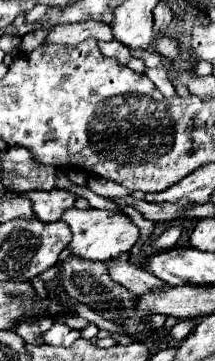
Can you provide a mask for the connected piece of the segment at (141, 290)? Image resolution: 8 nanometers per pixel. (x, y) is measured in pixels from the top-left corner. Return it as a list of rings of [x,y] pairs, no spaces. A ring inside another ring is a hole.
[[[111,262],[109,272],[111,272],[113,280],[123,284],[125,288],[129,288],[137,296],[161,290],[167,286],[163,280],[159,280],[157,276],[149,274],[147,270],[143,270],[141,266],[135,266],[131,262],[115,262],[115,264]]]

